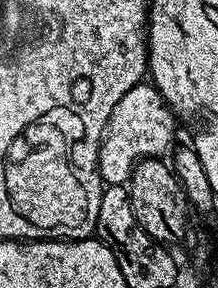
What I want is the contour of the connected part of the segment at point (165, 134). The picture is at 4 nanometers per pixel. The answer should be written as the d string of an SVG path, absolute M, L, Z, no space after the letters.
M142 81L136 83L130 91L123 93L119 105L115 105L115 109L105 126L105 136L101 138L101 148L97 158L97 172L101 175L102 184L111 187L128 184L133 167L139 160L159 159L168 156L175 147L173 138L177 135L177 127L179 128L179 123L172 109L170 109L162 95L157 92L157 88L153 86L152 82Z

